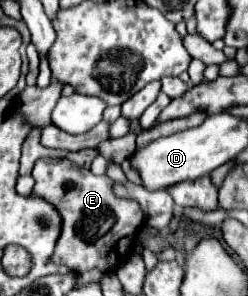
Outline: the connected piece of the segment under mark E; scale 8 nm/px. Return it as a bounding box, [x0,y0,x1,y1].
[33,158,143,272]

